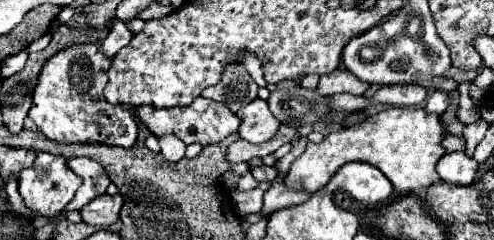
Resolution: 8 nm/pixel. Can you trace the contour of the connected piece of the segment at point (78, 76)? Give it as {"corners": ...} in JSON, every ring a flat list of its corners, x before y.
{"corners":[[100,41,80,43,52,55,40,71,28,117,38,125,44,137,54,139,58,143,106,143,106,145,118,145,130,149,138,139,138,123,134,119,130,105,120,105,120,103,112,105,104,99,104,87,108,85,108,69,112,65,112,59,102,53,100,45,102,45]]}

